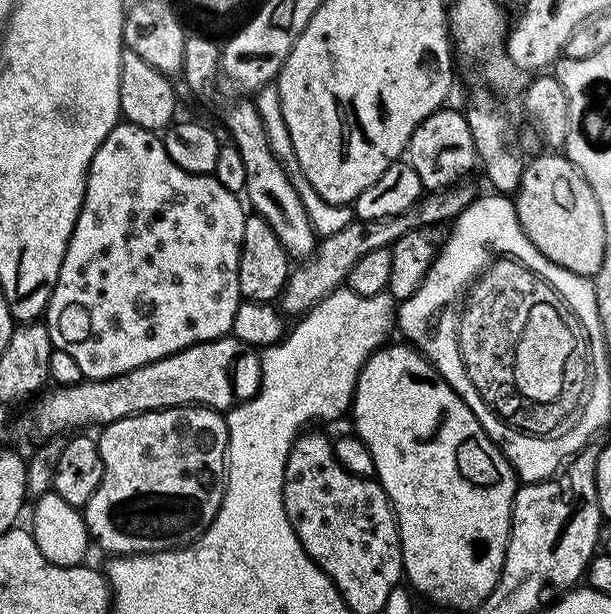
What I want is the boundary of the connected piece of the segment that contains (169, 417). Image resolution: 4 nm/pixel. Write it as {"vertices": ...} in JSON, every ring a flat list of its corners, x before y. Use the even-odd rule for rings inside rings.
{"vertices":[[182,406,180,408,159,408,155,412,138,412,135,416,123,416,118,420,104,425,100,429,101,436,97,440,99,454,103,458,103,478,91,494,91,498,85,504,83,515,85,525,89,527,89,534,94,545,97,544,108,554,118,556,136,556,147,552,164,552,167,544,161,540,153,540,157,532,173,532,174,541,192,542,205,533,206,528,215,518,215,514,221,505,221,495,225,492,225,473,227,471,227,457,229,454,229,431,225,425,225,417,216,408,206,408,204,406]]}

